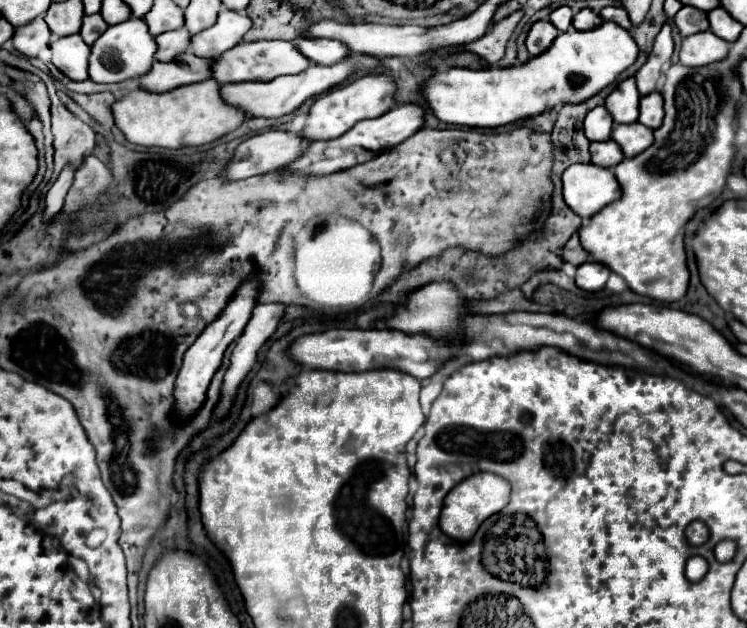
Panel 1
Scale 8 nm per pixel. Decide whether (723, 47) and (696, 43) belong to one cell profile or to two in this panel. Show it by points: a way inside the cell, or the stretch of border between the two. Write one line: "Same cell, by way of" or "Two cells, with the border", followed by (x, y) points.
Same cell, by way of (709, 51)

